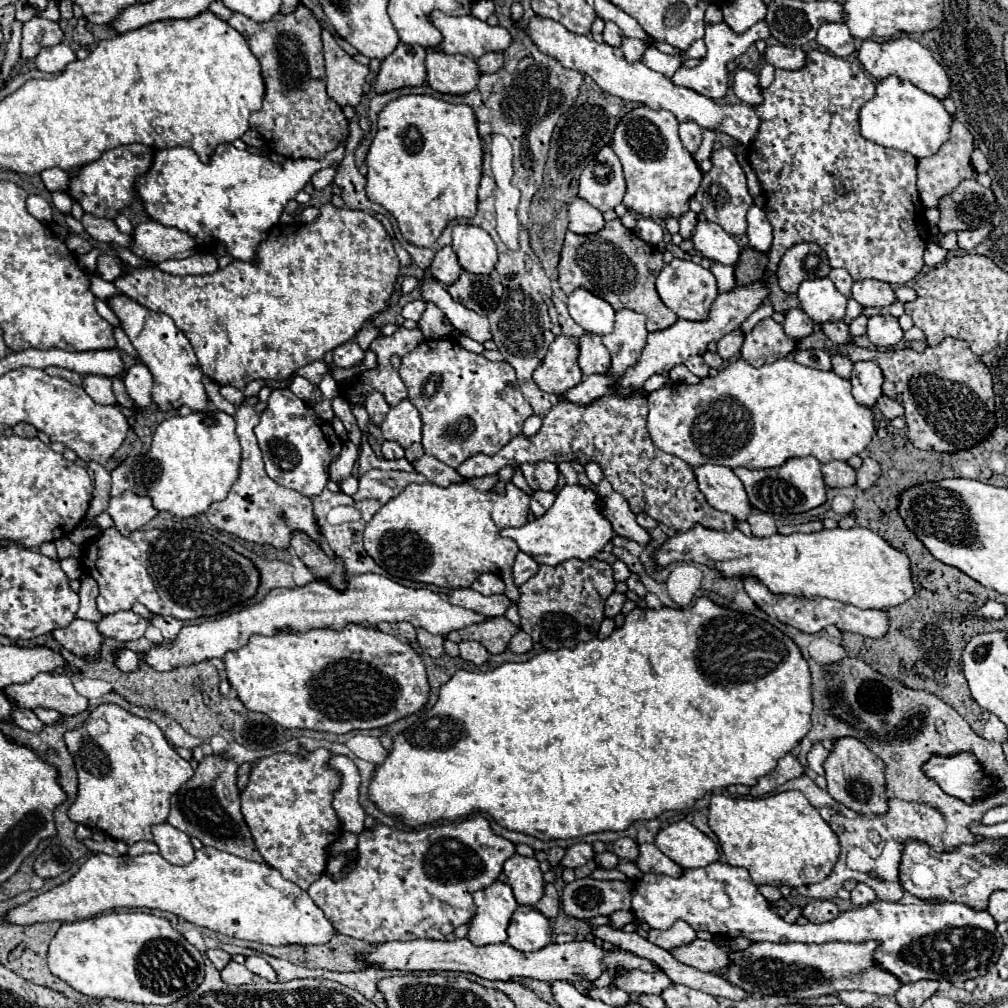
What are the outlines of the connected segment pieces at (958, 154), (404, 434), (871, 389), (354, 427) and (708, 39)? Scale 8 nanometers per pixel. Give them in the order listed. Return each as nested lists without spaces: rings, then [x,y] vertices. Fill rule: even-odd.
[[[952,118],[950,124],[950,138],[946,144],[942,144],[942,148],[932,154],[930,158],[918,160],[918,192],[920,192],[920,202],[926,208],[938,206],[940,198],[944,198],[948,192],[952,192],[962,180],[972,178],[974,170],[970,166],[970,156],[974,152],[974,144],[972,144],[972,134],[964,128],[964,124],[960,124],[956,118]]]
[[[402,400],[398,406],[390,408],[390,412],[384,418],[382,434],[386,440],[398,442],[402,448],[408,448],[414,442],[420,442],[420,414],[414,408],[412,402]]]
[[[856,362],[852,370],[852,396],[858,404],[872,408],[882,396],[882,372],[874,362]]]
[[[334,396],[334,398],[332,398],[332,410],[334,410],[334,416],[344,424],[344,428],[346,428],[346,432],[348,432],[348,438],[350,438],[356,446],[360,446],[362,434],[360,434],[360,428],[358,428],[358,424],[356,424],[356,418],[354,418],[354,414],[352,414],[350,404],[348,404],[342,396]]]
[[[718,22],[718,24],[706,24],[706,36],[704,36],[704,42],[706,42],[706,48],[708,48],[708,54],[704,56],[704,60],[694,66],[694,68],[678,68],[676,74],[672,76],[672,82],[676,86],[684,86],[684,88],[692,88],[696,90],[698,94],[702,96],[708,96],[712,100],[718,100],[726,94],[728,90],[728,70],[726,70],[726,62],[738,58],[742,52],[746,52],[750,48],[750,44],[758,42],[758,40],[766,40],[770,38],[770,32],[768,32],[768,26],[766,22],[758,22],[754,24],[752,28],[748,28],[748,32],[742,32],[742,34],[736,34],[732,32],[732,28],[728,28],[728,24],[724,22]]]

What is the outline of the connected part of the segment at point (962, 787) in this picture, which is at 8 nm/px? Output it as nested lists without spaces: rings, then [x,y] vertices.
[[[958,752],[956,756],[932,754],[924,762],[924,774],[932,778],[944,794],[966,804],[972,804],[972,800],[984,800],[998,790],[996,778],[984,772],[984,766],[972,756],[972,752]]]

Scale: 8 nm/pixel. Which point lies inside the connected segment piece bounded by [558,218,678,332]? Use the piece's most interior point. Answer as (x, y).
(615, 264)

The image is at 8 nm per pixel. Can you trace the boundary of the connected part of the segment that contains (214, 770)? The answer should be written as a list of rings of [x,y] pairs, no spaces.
[[[206,756],[194,776],[176,792],[170,796],[170,814],[166,818],[168,824],[174,828],[186,832],[188,836],[198,838],[204,846],[212,846],[216,850],[254,860],[264,862],[258,848],[254,846],[252,834],[244,822],[244,816],[240,812],[240,792],[236,788],[236,768],[238,764],[224,758],[224,756]]]

